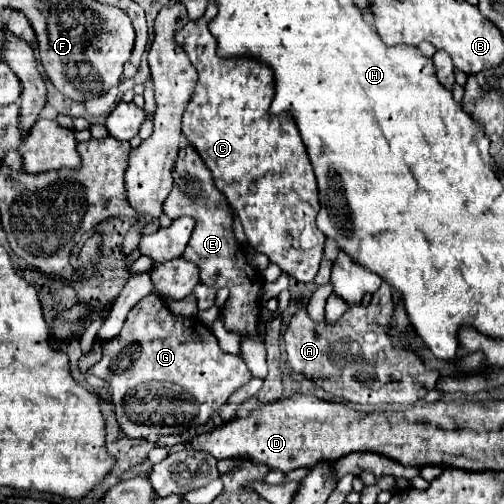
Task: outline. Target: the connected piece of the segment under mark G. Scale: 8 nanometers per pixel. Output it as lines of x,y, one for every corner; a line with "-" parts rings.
148,294
128,312
120,334
106,342
106,346
102,346
102,360
90,368
90,374
96,374
102,380
110,382
110,386
114,388
112,404
118,412
122,412
122,418
128,418
132,412
140,410
170,410
170,406
166,406
170,404
170,398
156,398
146,404
138,400
138,390
142,390
142,386
150,386
150,382
162,382
162,386
170,386
170,390
174,390
174,398
192,402
198,422
206,422
212,410
224,404
230,394
240,390
252,378
244,360
240,356
224,352
206,324
202,324
198,318
170,314
164,302
160,302
158,294

